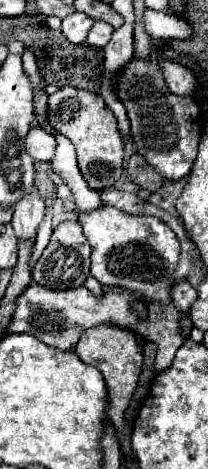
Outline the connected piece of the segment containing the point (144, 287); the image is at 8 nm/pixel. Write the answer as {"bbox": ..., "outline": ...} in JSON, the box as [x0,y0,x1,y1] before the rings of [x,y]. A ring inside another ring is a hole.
{"bbox":[78,205,180,307],"outline":[[[104,205],[92,215],[78,215],[78,221],[82,223],[84,235],[88,237],[88,243],[92,247],[90,273],[104,287],[128,289],[148,299],[150,303],[158,303],[164,307],[172,303],[172,273],[176,271],[180,259],[180,243],[174,231],[164,221],[156,217],[130,215],[110,205]]]}

